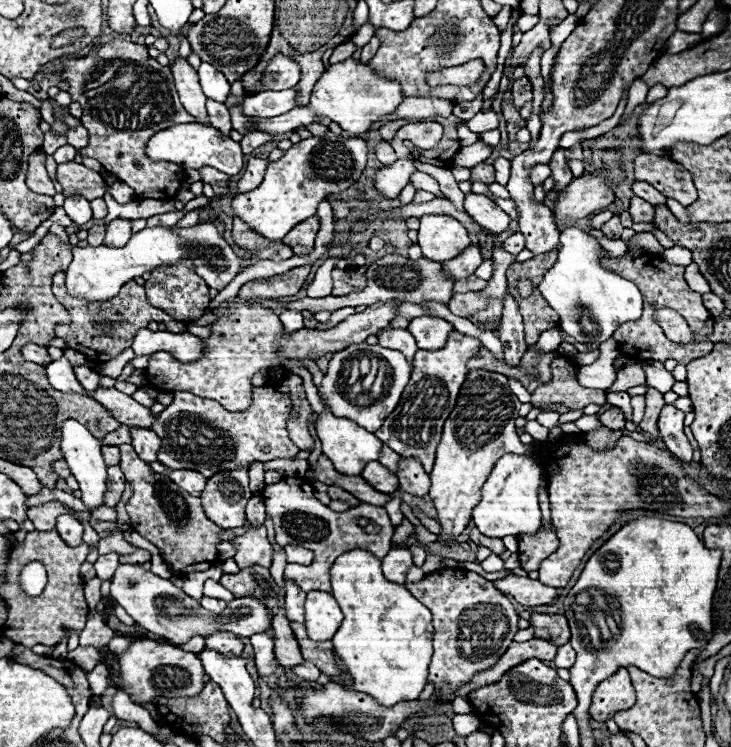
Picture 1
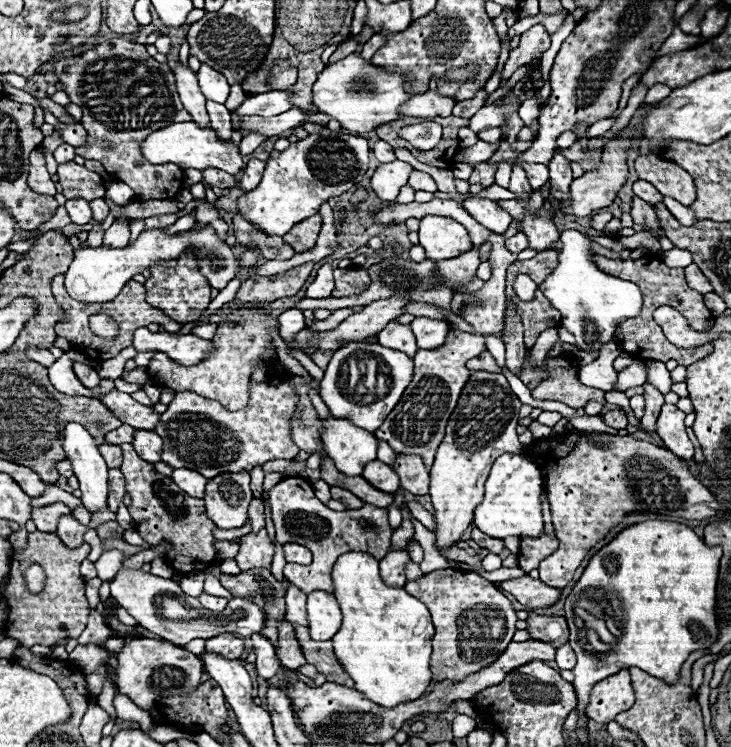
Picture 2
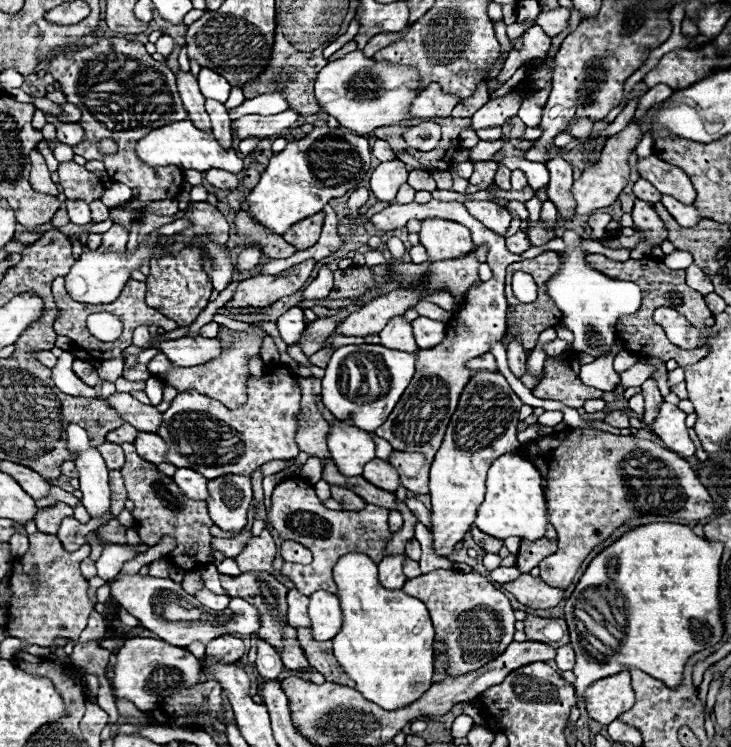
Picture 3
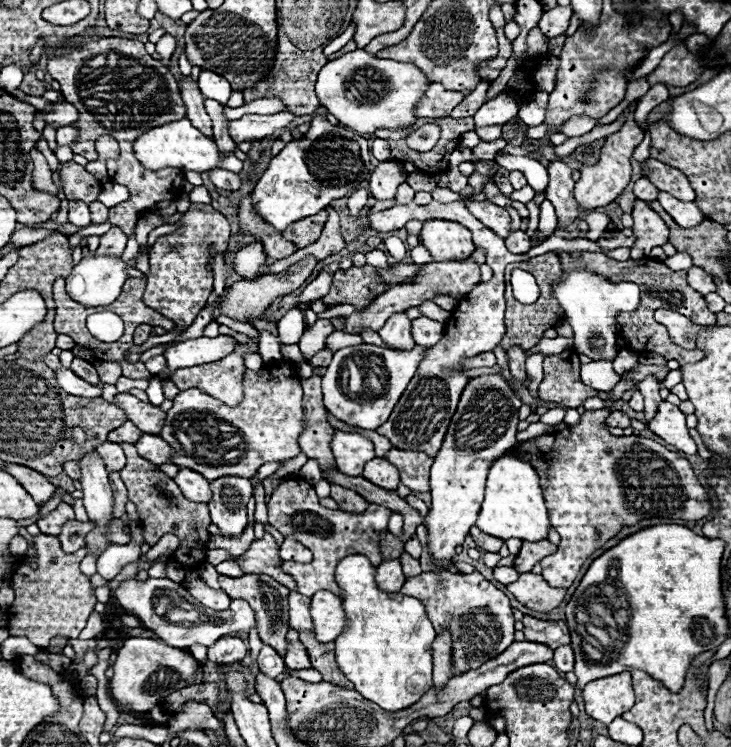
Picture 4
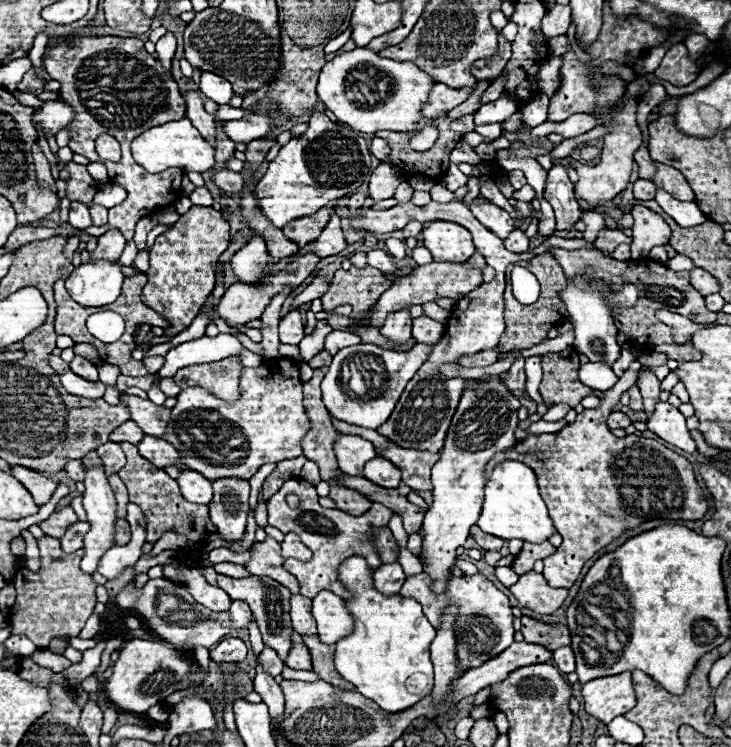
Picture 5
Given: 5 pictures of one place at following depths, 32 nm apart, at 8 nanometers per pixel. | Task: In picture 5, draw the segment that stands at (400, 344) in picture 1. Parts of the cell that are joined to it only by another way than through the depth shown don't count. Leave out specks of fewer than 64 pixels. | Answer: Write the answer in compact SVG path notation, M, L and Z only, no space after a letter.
M398 310L386 318L384 326L380 328L380 334L384 334L386 340L390 340L394 344L410 344L410 340L412 340L410 328L412 328L412 318L410 318L408 310Z

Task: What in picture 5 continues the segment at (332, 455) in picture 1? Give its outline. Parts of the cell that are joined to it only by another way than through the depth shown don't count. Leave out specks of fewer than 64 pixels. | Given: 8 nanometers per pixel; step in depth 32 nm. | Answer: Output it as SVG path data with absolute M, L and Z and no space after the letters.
M338 434L334 442L334 452L340 472L348 476L362 476L364 464L376 458L372 442L356 434Z

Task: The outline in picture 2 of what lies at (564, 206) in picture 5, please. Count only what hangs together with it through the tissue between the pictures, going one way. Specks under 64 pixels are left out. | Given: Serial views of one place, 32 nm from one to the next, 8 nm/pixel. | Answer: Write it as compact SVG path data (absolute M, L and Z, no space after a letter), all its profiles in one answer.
M558 150L558 152L554 152L548 168L550 168L550 182L552 182L550 194L556 198L556 202L560 202L568 194L568 188L574 180L572 170L570 170L570 162Z

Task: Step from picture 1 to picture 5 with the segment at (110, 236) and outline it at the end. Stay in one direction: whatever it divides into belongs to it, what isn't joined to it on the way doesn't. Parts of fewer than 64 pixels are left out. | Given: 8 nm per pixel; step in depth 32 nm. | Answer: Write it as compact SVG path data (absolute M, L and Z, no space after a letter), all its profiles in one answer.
M108 230L104 236L98 238L98 248L90 254L92 260L98 260L98 258L106 258L106 260L118 260L118 256L122 254L126 246L126 238L122 236L120 230Z

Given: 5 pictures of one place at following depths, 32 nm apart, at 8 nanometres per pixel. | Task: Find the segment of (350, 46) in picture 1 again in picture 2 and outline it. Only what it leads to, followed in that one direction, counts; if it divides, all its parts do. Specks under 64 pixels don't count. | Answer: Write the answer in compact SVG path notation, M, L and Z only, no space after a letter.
M353 39L345 41L331 55L331 57L329 58L329 63L337 62L338 60L341 60L346 56L350 55L351 53L354 53L357 49L357 46L358 46L357 42L354 41Z

